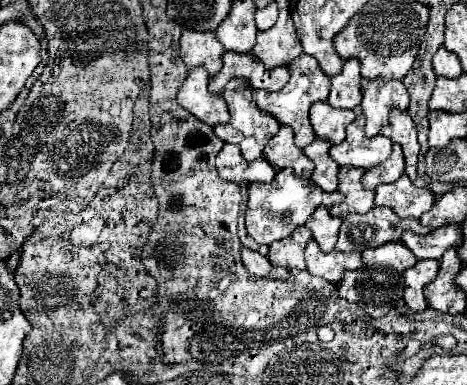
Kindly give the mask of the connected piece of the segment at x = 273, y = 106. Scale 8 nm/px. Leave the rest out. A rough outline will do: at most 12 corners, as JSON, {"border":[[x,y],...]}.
{"border":[[315,57],[287,65],[281,91],[255,91],[257,105],[295,131],[295,143],[313,139],[309,107],[325,101],[329,77]]}

